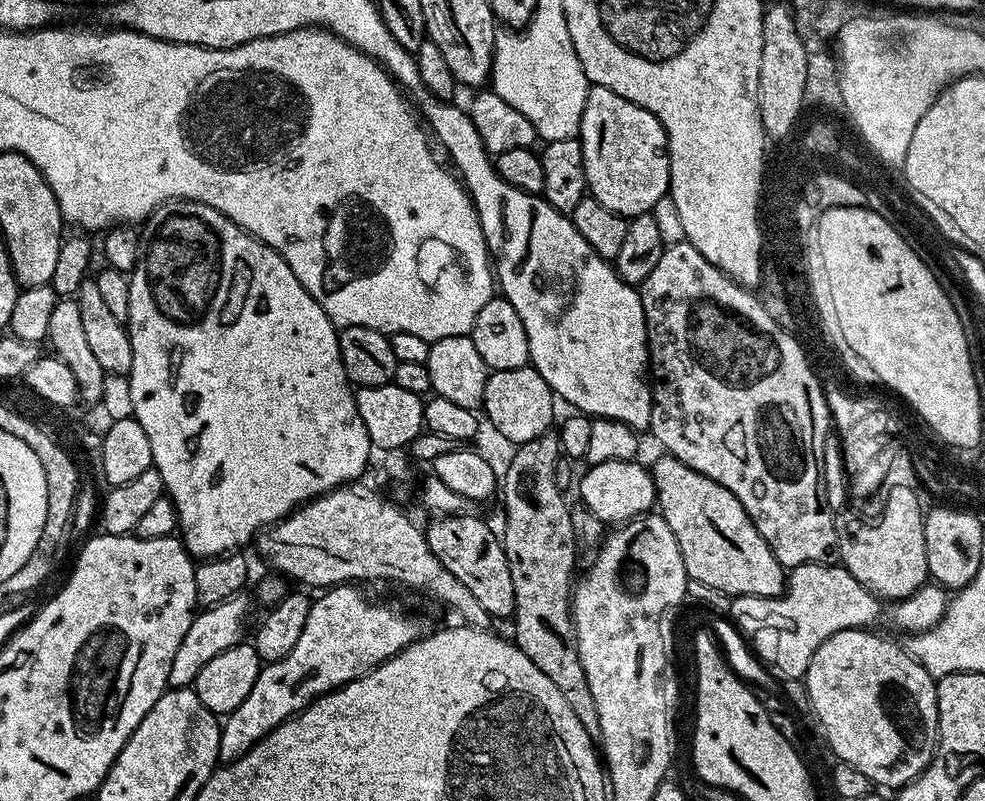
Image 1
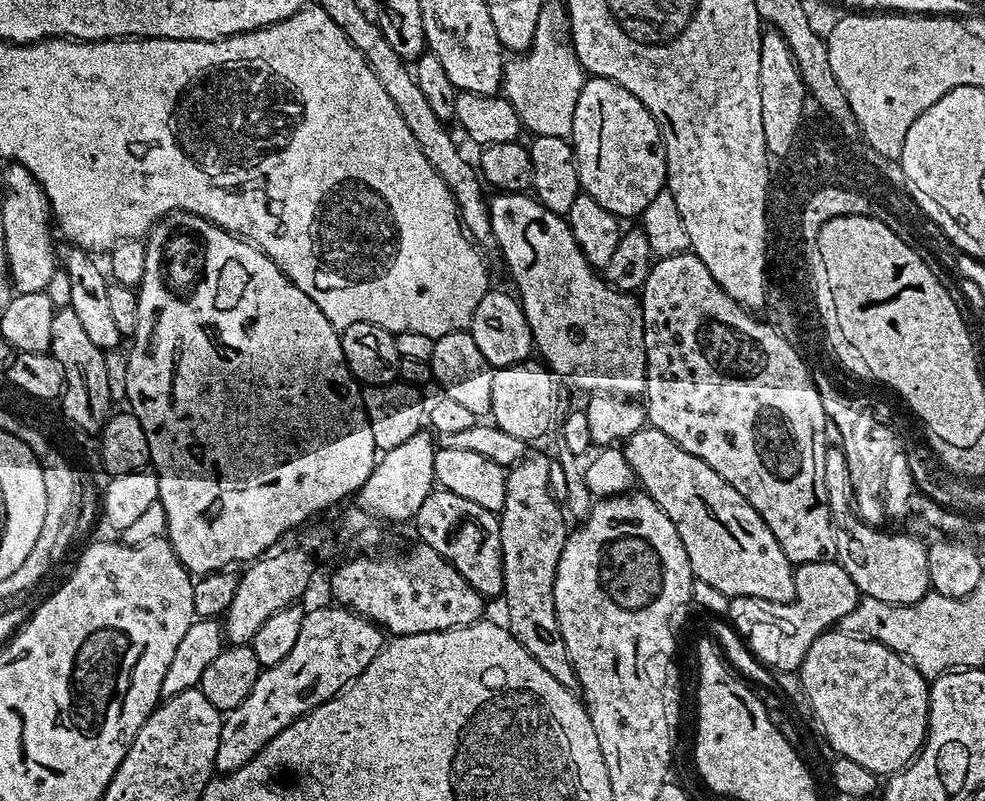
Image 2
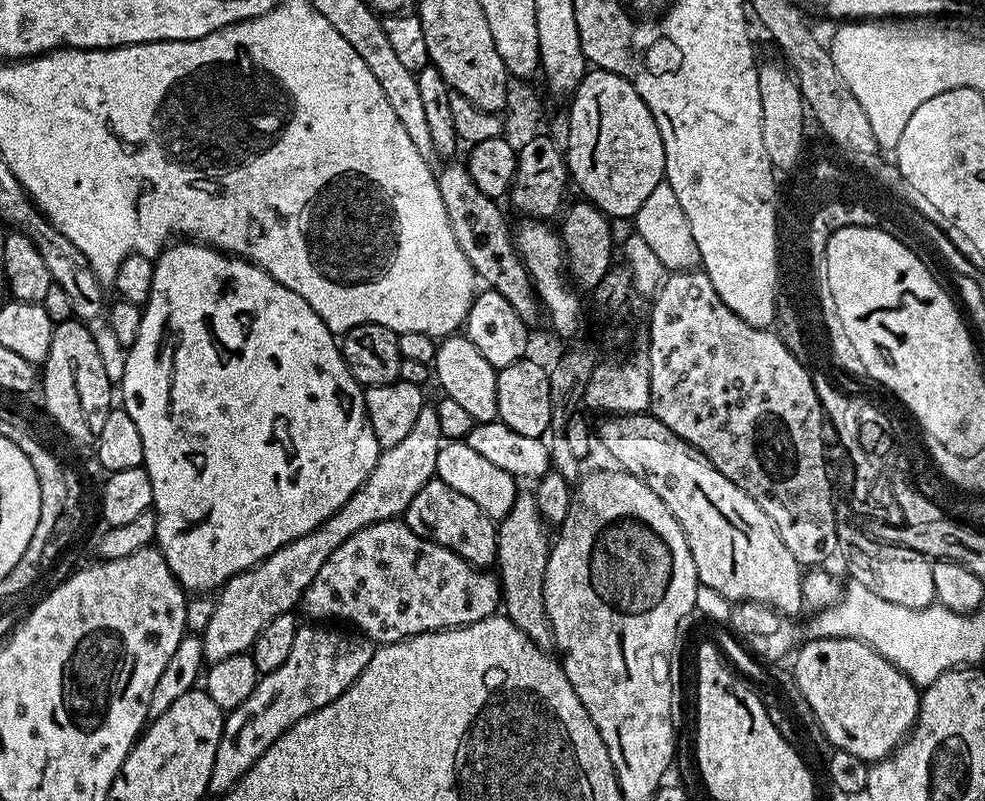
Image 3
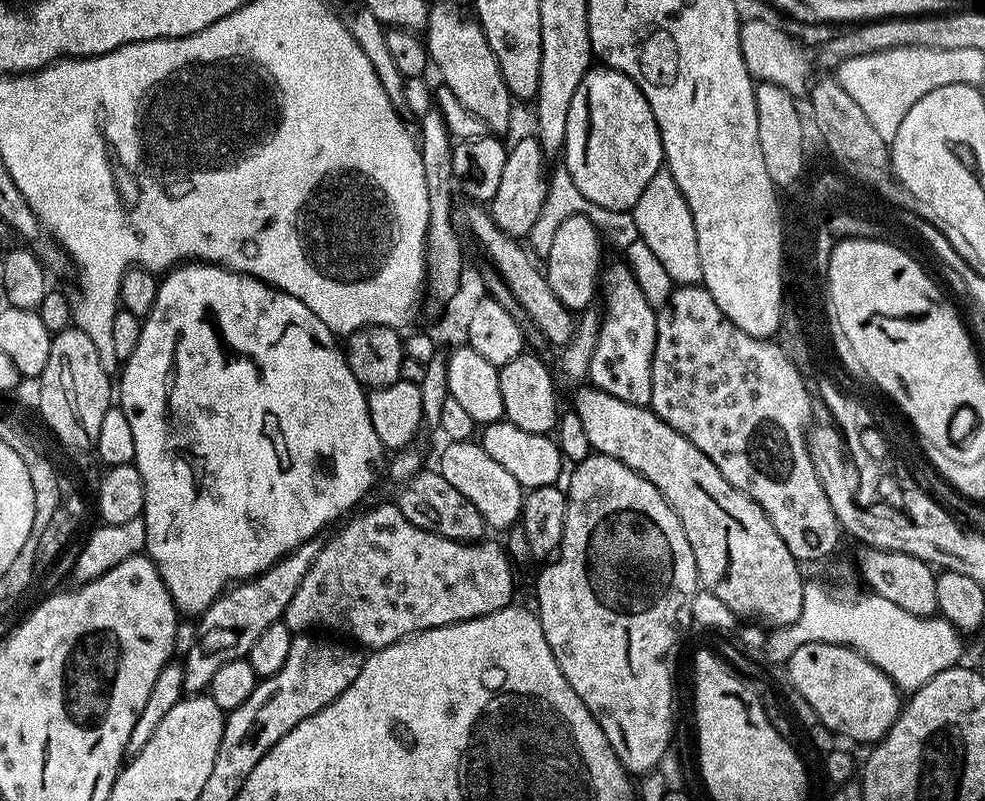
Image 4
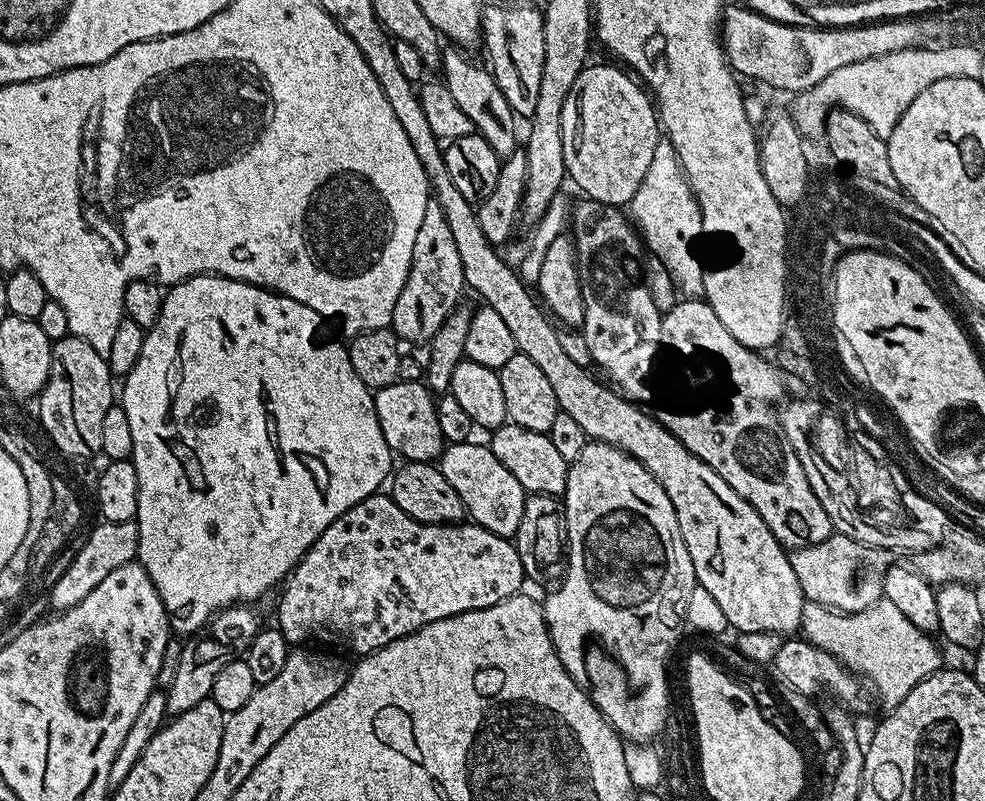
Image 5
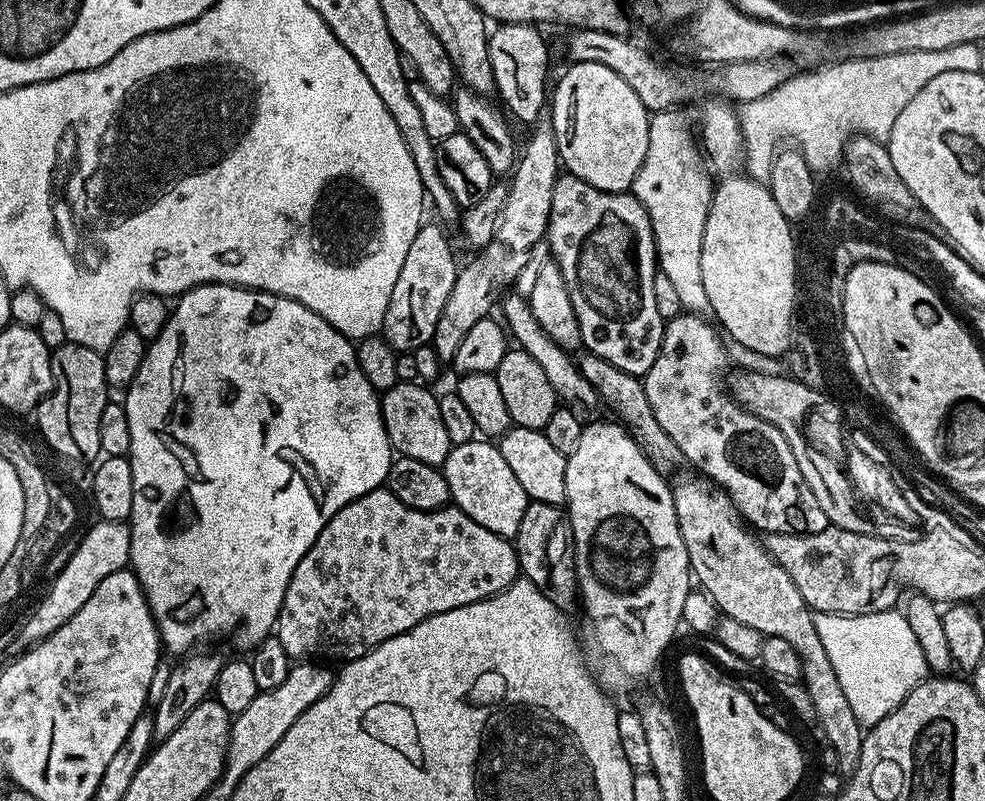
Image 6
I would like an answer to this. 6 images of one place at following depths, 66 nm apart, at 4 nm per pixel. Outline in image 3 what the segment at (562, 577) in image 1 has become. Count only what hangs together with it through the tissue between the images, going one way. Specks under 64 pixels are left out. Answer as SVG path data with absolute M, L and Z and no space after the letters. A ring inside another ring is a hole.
M521 491L516 497L510 514L499 521L496 529L497 548L495 567L500 567L498 579L502 593L502 612L522 634L530 638L540 648L553 647L552 627L546 614L544 583L546 582L546 562L550 551L549 525L539 512L538 502L531 491Z

